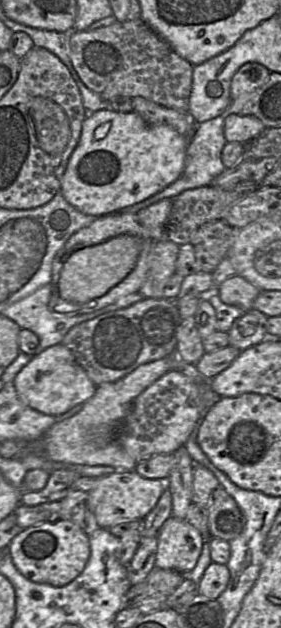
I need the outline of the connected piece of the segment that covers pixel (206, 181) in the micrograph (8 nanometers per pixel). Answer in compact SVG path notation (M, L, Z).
M221 115L203 123L196 124L195 133L193 137L188 140L185 165L179 178L157 194L140 203L127 207L124 210L132 210L132 213L137 213L139 210L156 203L159 200L173 199L186 190L209 186L212 181L226 169L222 162L222 150L227 143L224 136L224 119L225 115Z

